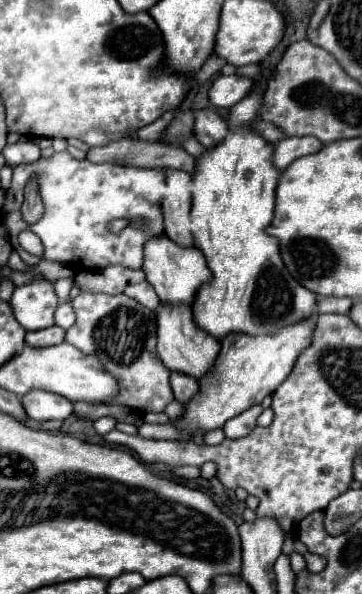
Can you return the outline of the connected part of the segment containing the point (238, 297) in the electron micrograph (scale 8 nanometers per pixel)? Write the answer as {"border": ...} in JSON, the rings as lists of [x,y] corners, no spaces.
{"border":[[[251,93],[229,109],[229,135],[223,143],[213,149],[207,149],[201,159],[197,159],[197,169],[193,175],[193,207],[191,223],[195,235],[195,247],[203,251],[207,265],[213,273],[213,279],[205,283],[195,297],[193,317],[197,327],[205,329],[213,337],[221,339],[231,331],[243,331],[249,335],[275,333],[281,327],[309,319],[315,315],[317,297],[313,291],[299,285],[287,271],[281,253],[279,241],[265,233],[273,219],[275,211],[275,187],[279,171],[271,163],[273,145],[251,131],[251,123],[257,119],[257,109],[261,107],[261,97]]]}

